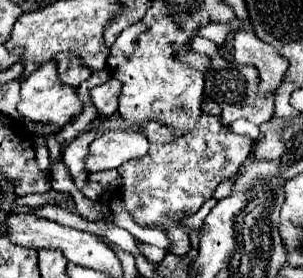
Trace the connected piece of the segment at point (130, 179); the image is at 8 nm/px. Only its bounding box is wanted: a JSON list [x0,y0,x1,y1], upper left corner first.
[117,113,253,255]

